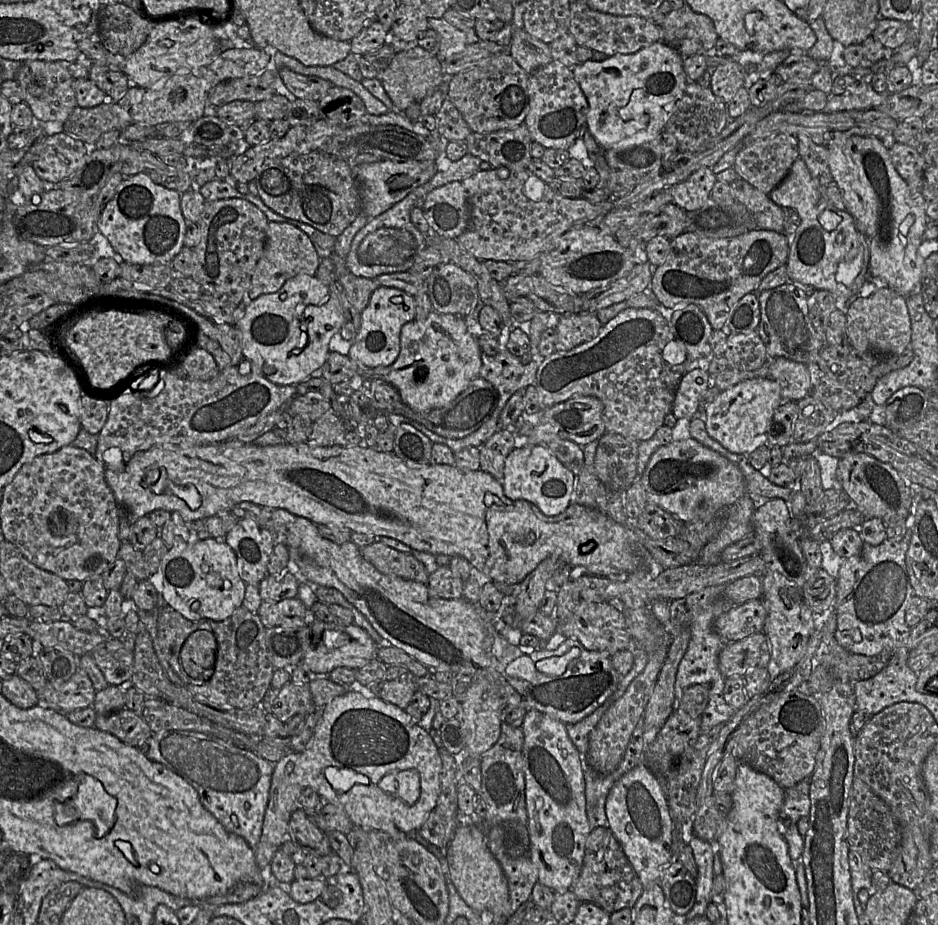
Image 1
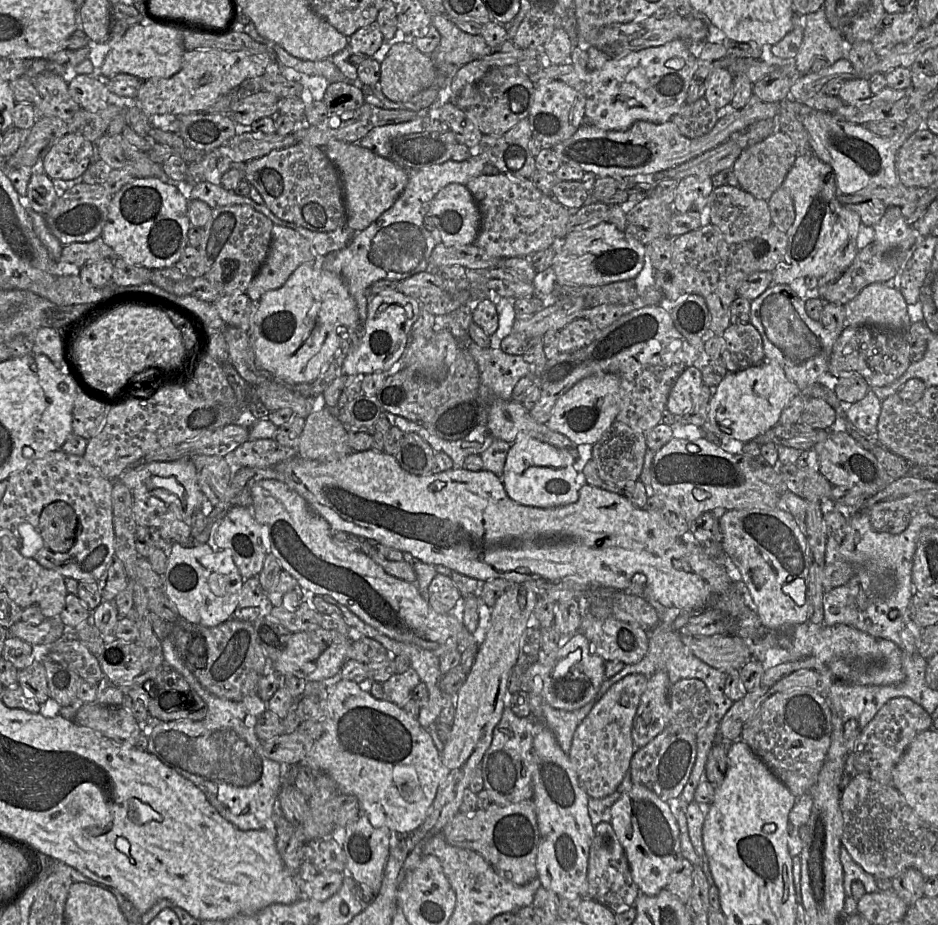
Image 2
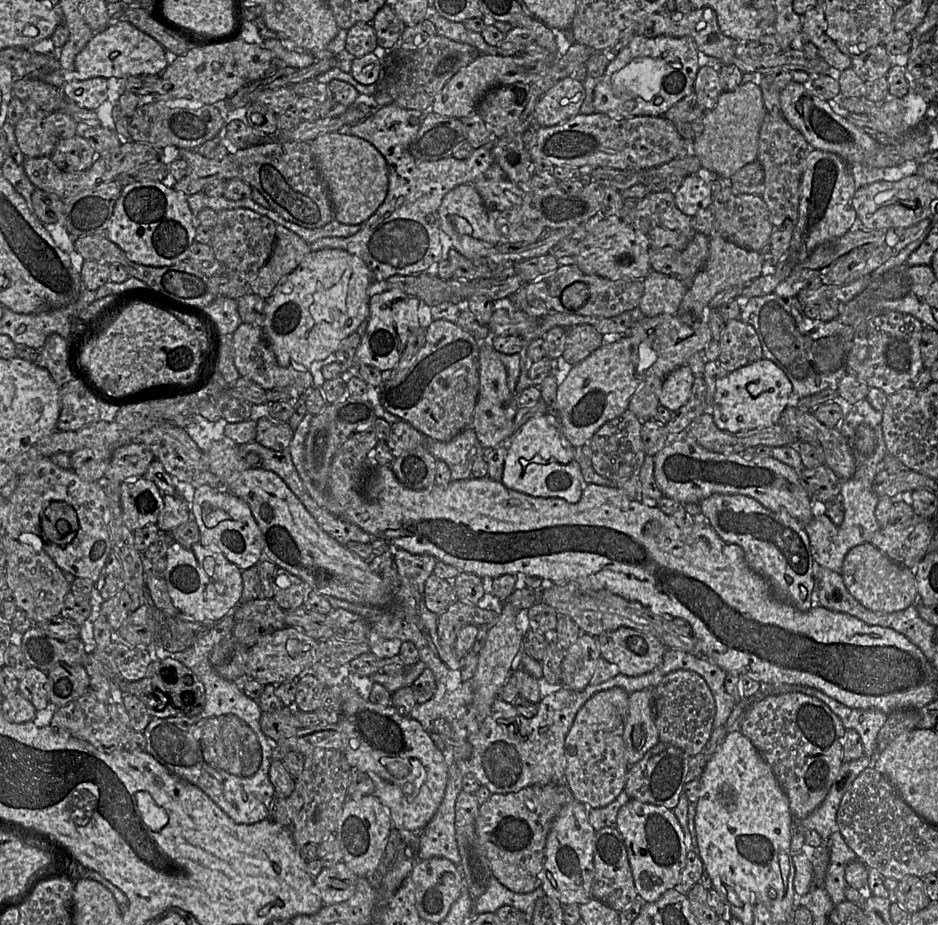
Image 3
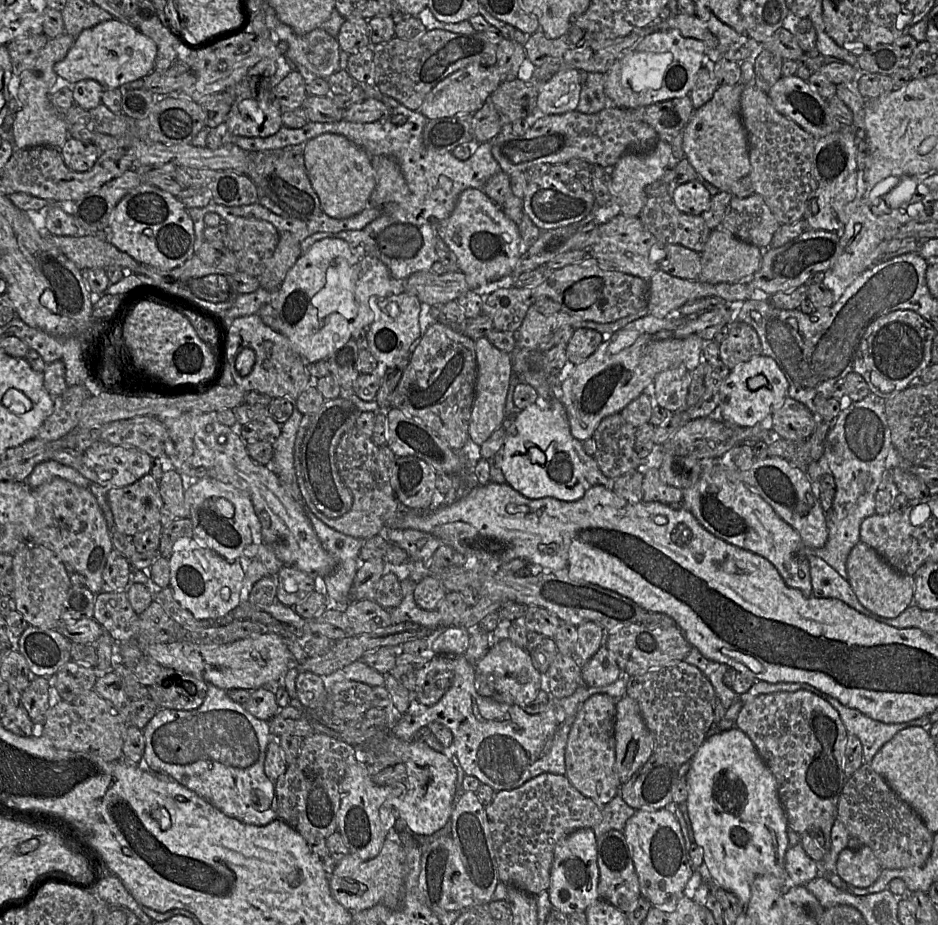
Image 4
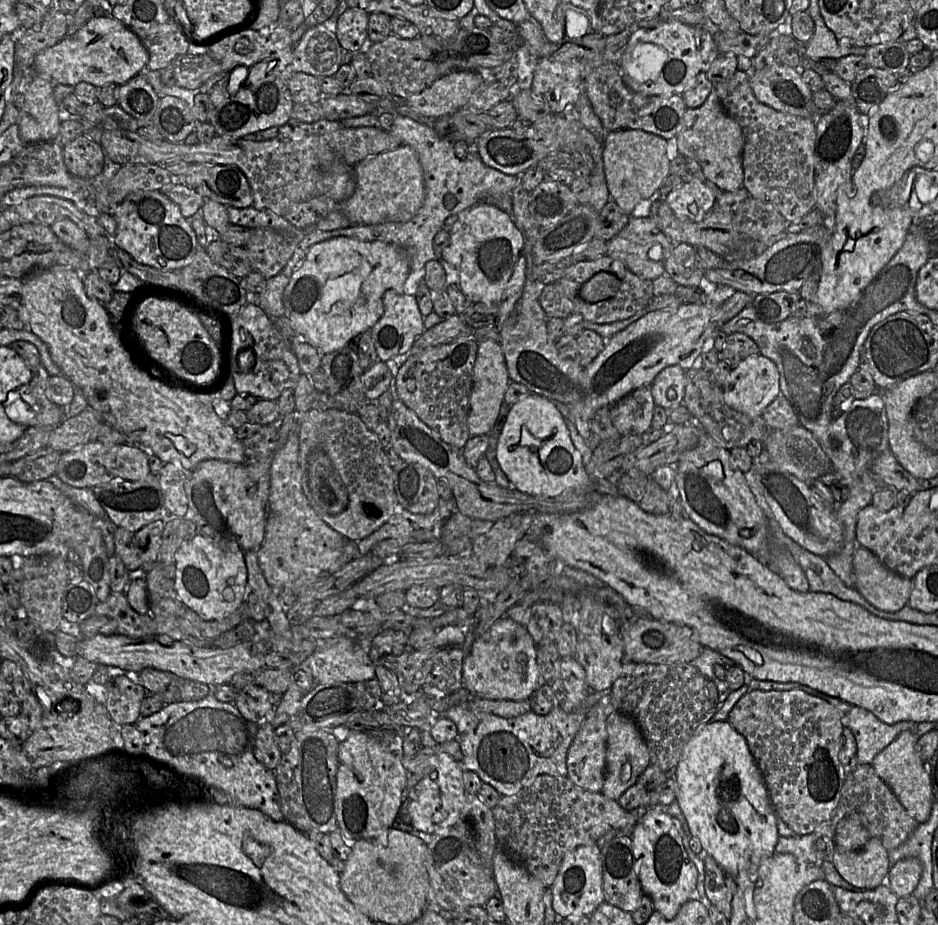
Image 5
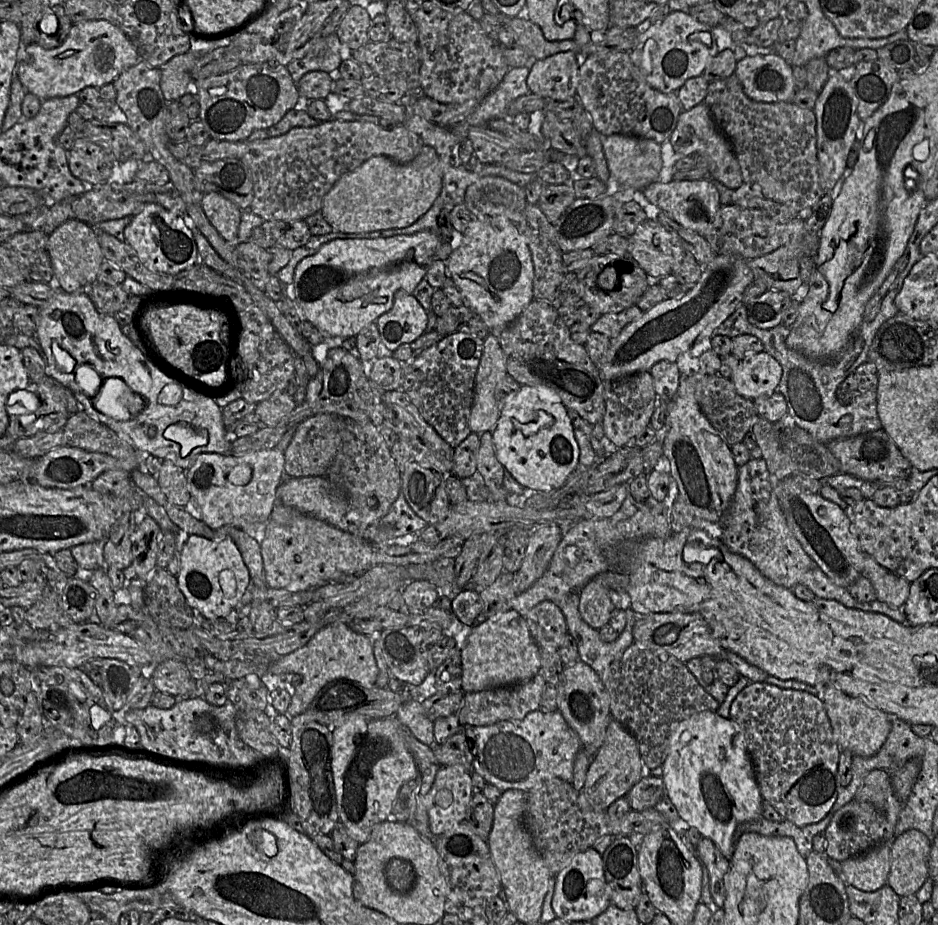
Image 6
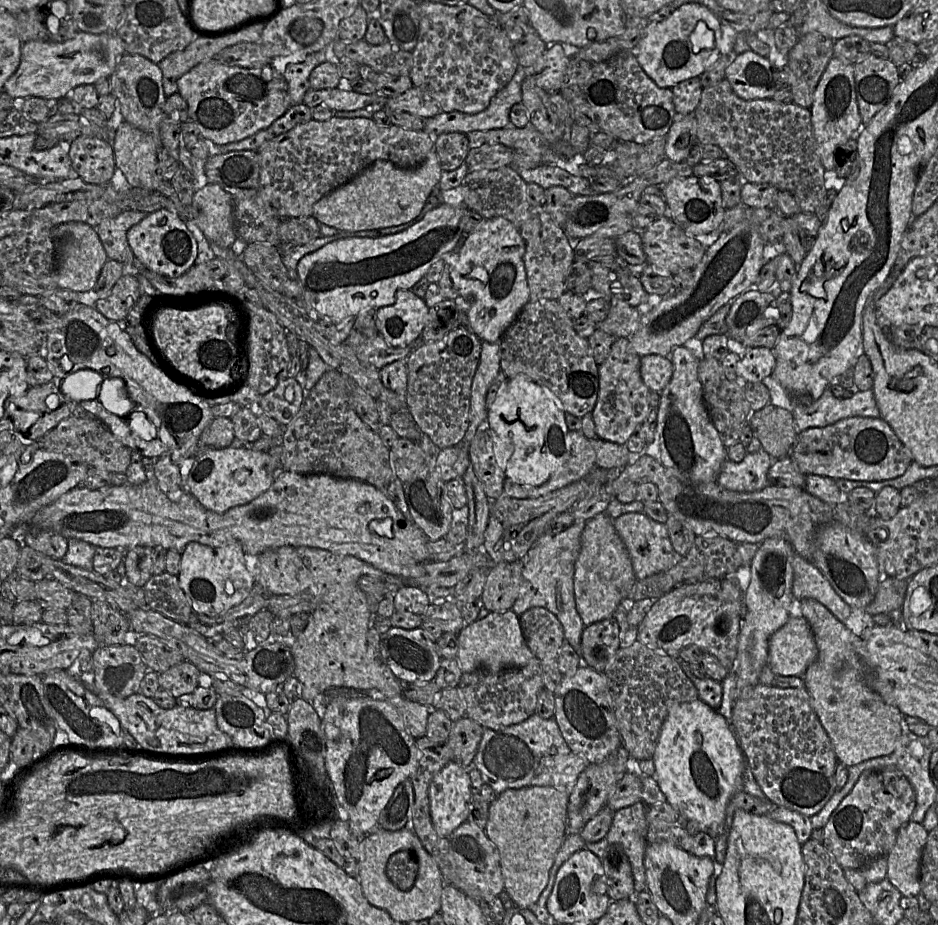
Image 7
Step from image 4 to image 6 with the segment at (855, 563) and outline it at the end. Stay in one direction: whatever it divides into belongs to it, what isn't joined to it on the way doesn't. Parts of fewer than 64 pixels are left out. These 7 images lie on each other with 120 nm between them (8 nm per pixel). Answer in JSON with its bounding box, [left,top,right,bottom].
[862,555,910,608]

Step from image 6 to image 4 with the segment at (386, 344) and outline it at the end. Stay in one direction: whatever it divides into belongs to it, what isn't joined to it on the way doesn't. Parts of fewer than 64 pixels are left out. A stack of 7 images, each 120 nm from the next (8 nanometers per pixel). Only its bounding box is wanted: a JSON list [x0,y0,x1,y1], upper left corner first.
[367,292,421,367]

